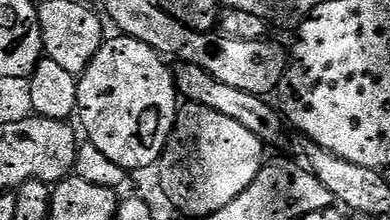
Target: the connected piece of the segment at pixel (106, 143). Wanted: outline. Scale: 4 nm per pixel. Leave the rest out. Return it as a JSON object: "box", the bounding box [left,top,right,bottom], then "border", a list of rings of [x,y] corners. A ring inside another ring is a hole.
{"box":[77,36,179,170],"border":[[[124,36],[110,37],[108,40],[102,42],[101,48],[85,73],[80,75],[77,84],[77,110],[79,111],[79,118],[81,114],[81,122],[85,125],[85,130],[89,133],[89,142],[110,162],[113,166],[118,166],[121,170],[145,170],[148,166],[153,166],[165,154],[165,149],[169,146],[169,137],[173,134],[173,125],[177,122],[177,102],[179,103],[179,95],[177,93],[177,80],[174,71],[171,69],[170,63],[166,61],[160,54],[156,54],[154,50],[147,44],[143,44],[134,38],[127,38]]]}

